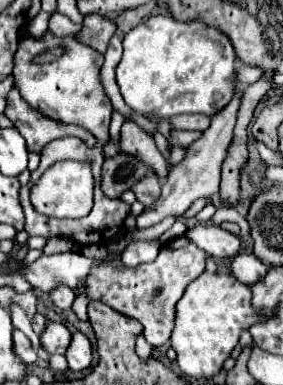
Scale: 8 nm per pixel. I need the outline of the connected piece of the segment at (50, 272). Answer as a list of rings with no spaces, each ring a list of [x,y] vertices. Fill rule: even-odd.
[[[77,251],[41,255],[25,269],[25,279],[31,283],[31,287],[41,291],[53,291],[57,285],[67,285],[69,289],[77,291],[79,283],[87,281],[91,269],[97,265],[101,265],[101,261]]]

